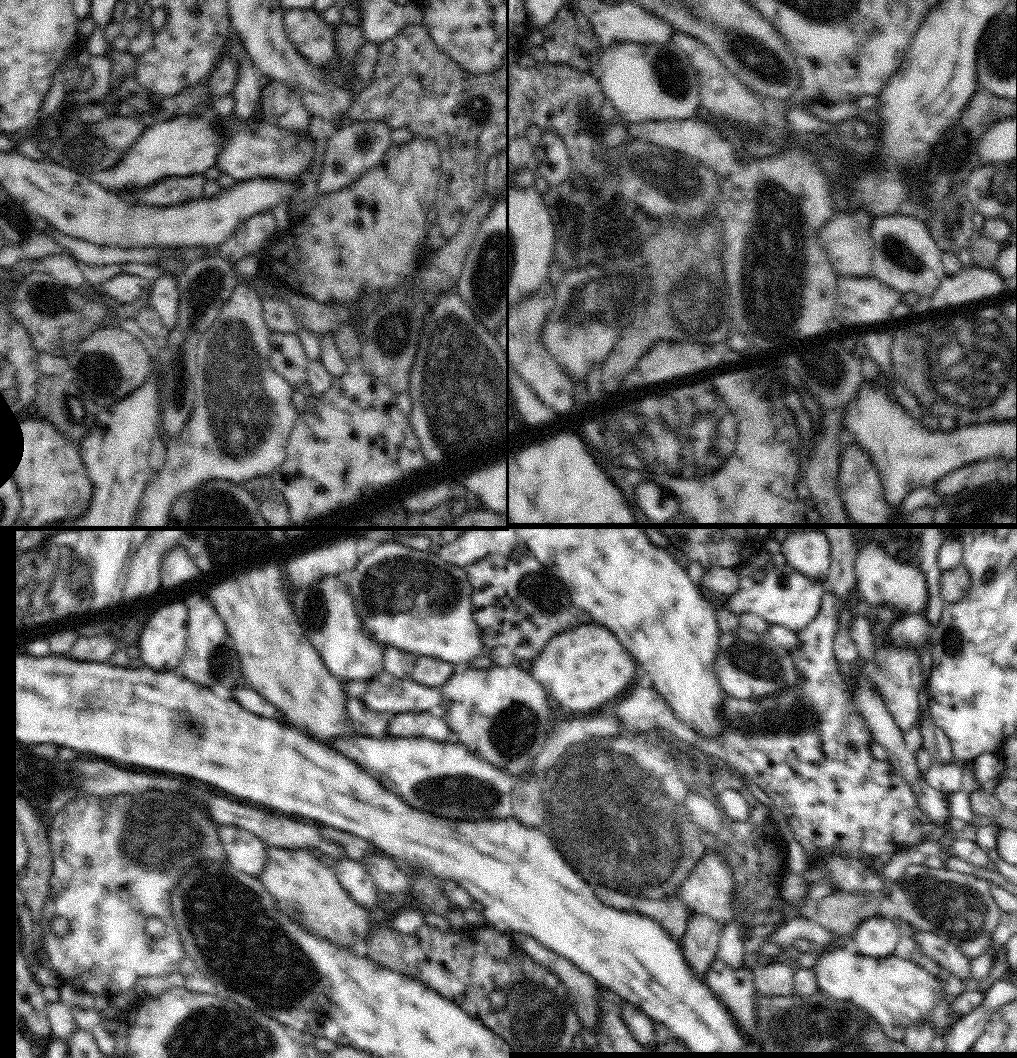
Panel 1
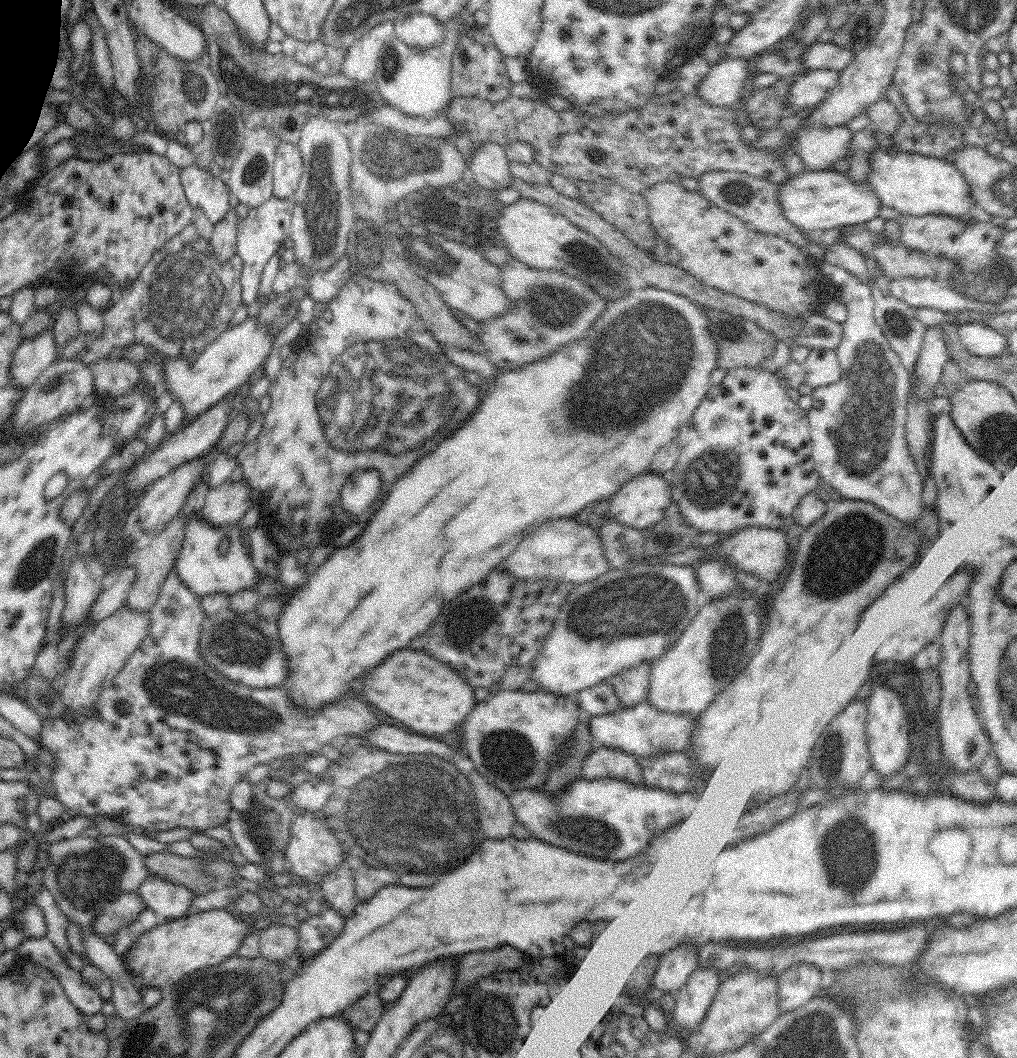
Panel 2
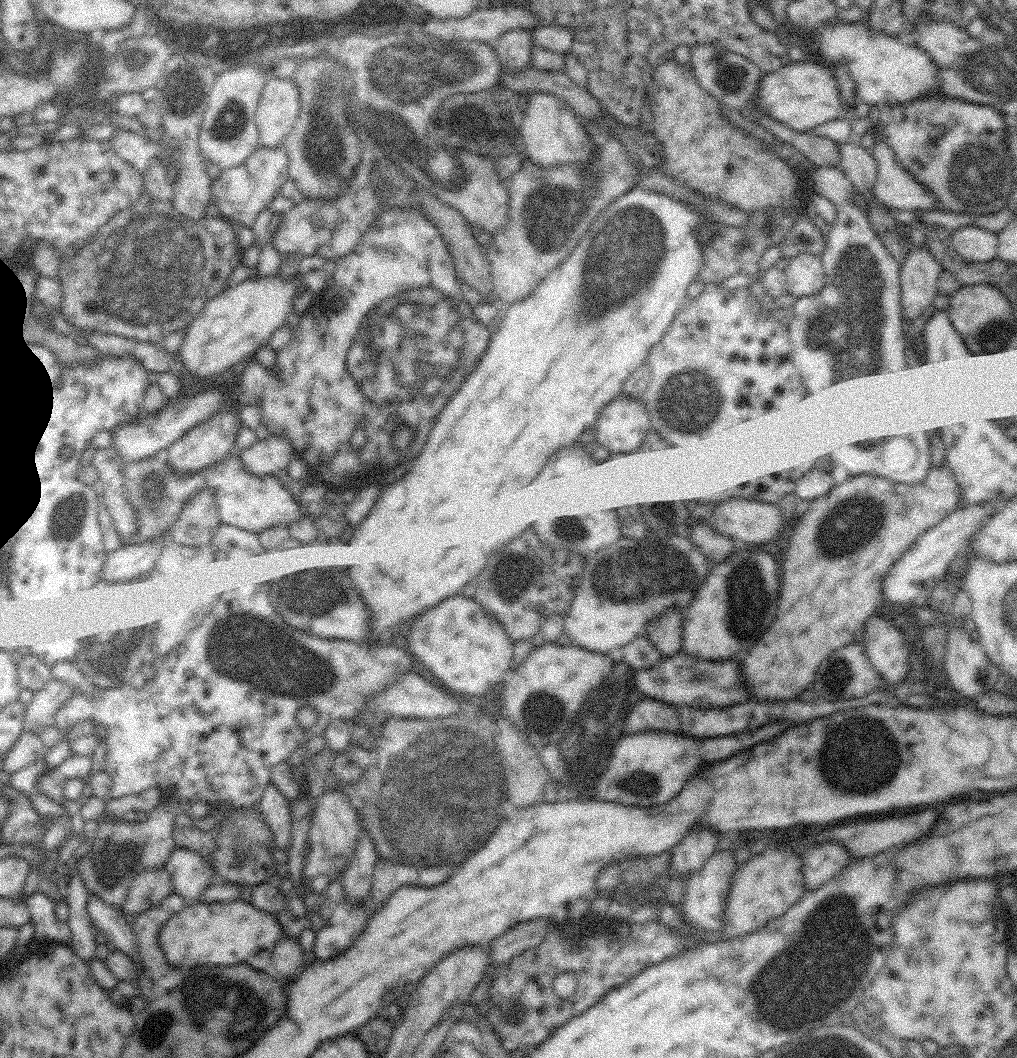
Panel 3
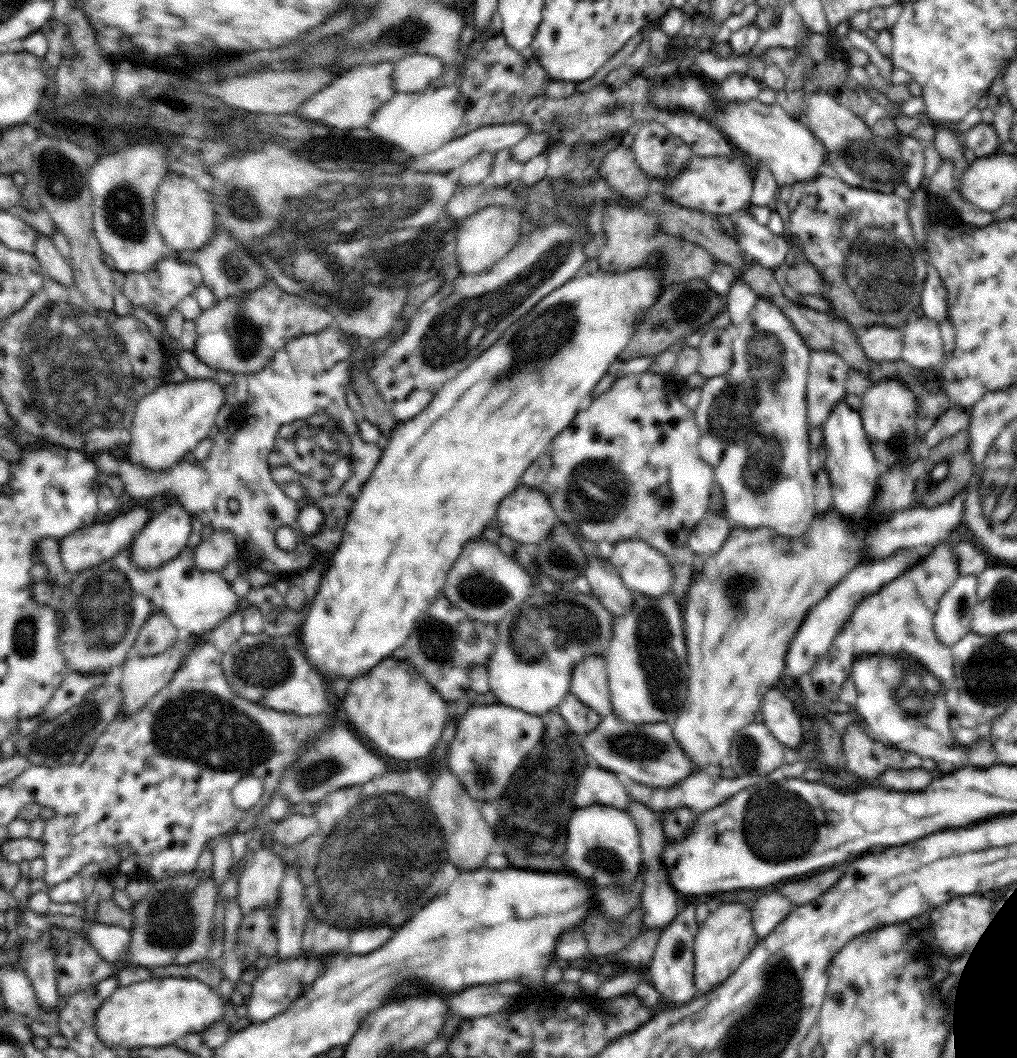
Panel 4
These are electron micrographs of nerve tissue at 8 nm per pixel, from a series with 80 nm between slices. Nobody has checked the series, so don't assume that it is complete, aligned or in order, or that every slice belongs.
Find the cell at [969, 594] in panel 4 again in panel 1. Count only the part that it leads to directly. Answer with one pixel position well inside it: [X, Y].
[0, 509]

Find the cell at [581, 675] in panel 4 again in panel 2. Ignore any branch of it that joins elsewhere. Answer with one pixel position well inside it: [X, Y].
[632, 686]

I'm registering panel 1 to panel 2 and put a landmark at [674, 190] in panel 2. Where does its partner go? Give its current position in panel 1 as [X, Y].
[418, 138]

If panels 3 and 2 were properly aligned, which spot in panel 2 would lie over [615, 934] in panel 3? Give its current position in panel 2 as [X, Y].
[613, 1022]

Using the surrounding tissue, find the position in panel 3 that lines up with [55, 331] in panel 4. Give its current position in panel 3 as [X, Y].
[139, 234]

